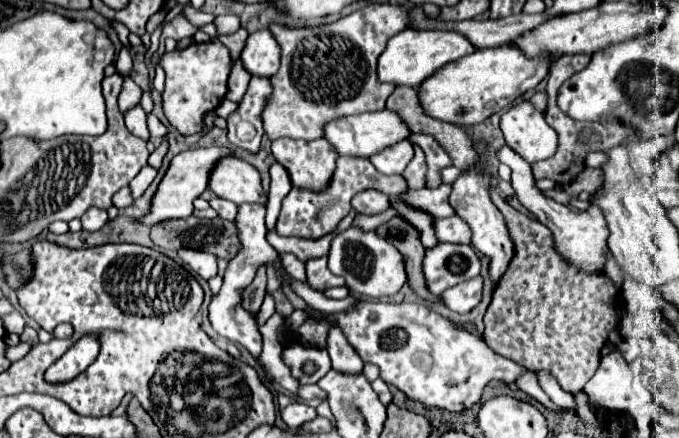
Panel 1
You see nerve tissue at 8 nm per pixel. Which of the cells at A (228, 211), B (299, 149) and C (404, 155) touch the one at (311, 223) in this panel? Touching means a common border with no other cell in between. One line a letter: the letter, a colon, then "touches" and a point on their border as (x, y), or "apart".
A: apart
B: touches (323, 190)
C: touches (380, 171)

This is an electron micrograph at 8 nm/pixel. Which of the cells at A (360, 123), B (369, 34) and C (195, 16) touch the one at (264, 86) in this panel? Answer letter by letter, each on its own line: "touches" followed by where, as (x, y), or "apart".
A: apart
B: touches (265, 106)
C: apart

